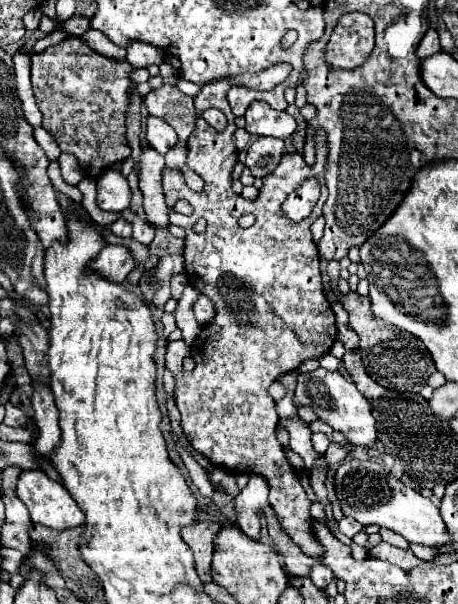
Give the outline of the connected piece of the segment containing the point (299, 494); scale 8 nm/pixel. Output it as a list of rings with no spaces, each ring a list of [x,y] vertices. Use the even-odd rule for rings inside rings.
[[[275,64],[261,74],[243,74],[241,78],[231,78],[231,80],[221,80],[215,82],[213,86],[203,86],[201,92],[195,98],[195,110],[199,112],[195,130],[187,142],[189,154],[187,154],[187,166],[197,172],[205,180],[205,188],[201,192],[193,192],[183,178],[181,170],[169,170],[165,168],[163,174],[163,192],[165,192],[165,202],[169,206],[169,222],[185,228],[185,272],[189,278],[189,284],[199,290],[203,296],[207,296],[215,304],[215,318],[211,324],[203,326],[197,342],[193,344],[193,360],[195,368],[193,372],[183,372],[181,376],[175,378],[175,404],[181,412],[181,424],[183,432],[187,434],[187,440],[191,446],[203,454],[211,464],[221,466],[229,474],[259,474],[269,482],[269,504],[275,510],[275,514],[281,520],[283,530],[301,546],[301,550],[309,556],[317,558],[317,542],[309,538],[309,506],[311,500],[307,498],[303,486],[299,484],[293,466],[287,462],[283,446],[275,438],[275,428],[277,428],[277,412],[275,412],[275,402],[269,396],[267,388],[281,378],[287,372],[297,370],[305,360],[321,358],[327,354],[337,338],[337,326],[335,326],[335,314],[331,312],[331,304],[323,292],[323,282],[321,282],[321,272],[319,272],[319,252],[317,244],[311,238],[309,226],[321,216],[323,202],[327,198],[325,184],[321,184],[321,198],[317,206],[313,208],[311,216],[305,218],[303,222],[291,222],[289,218],[283,216],[281,204],[283,200],[297,190],[307,178],[315,176],[321,180],[321,174],[325,170],[325,162],[317,158],[313,166],[305,164],[303,156],[299,152],[289,152],[281,158],[277,168],[267,174],[263,180],[263,186],[257,194],[255,200],[247,200],[241,194],[235,194],[231,190],[231,170],[237,164],[237,148],[233,144],[233,132],[235,132],[235,116],[231,112],[231,106],[227,102],[227,90],[231,82],[257,88],[257,90],[271,90],[273,86],[281,84],[287,80],[291,72],[291,66],[281,66]],[[207,108],[219,108],[229,124],[223,132],[215,132],[201,116]],[[177,200],[187,200],[193,206],[191,216],[183,216],[173,212],[173,206]],[[243,214],[253,214],[255,224],[251,228],[241,228],[239,218]],[[197,222],[205,222],[205,228],[199,232],[195,230]]]

